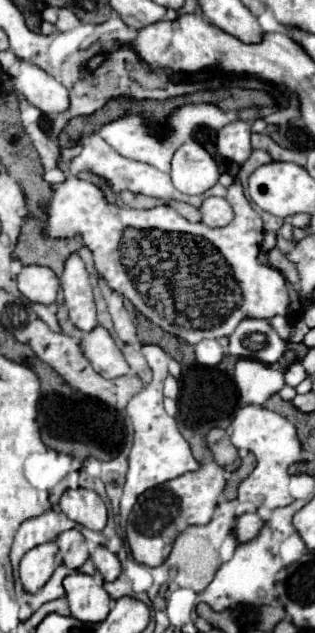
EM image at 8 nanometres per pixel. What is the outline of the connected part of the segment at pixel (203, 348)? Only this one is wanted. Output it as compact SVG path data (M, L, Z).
M202 339L198 345L194 345L194 349L196 349L198 363L208 365L208 367L218 365L224 357L224 351L216 339Z

